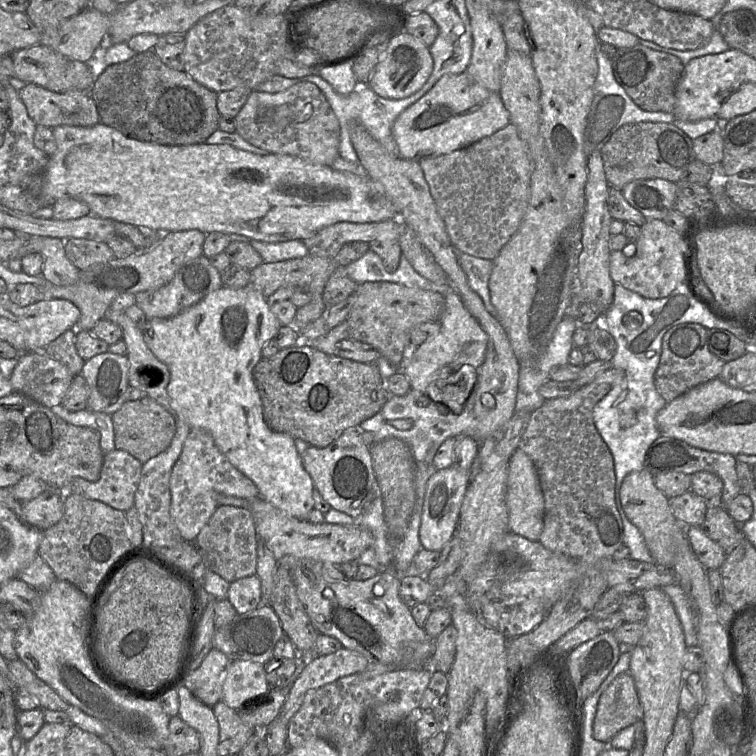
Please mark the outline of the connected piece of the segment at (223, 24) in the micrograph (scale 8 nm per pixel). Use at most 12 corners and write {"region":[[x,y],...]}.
{"region":[[228,5],[186,34],[184,72],[251,91],[306,48],[297,12]]}

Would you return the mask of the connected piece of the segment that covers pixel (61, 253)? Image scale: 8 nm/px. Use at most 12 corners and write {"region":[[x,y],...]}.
{"region":[[44,237],[42,276],[71,286],[79,270],[67,259],[64,240]]}

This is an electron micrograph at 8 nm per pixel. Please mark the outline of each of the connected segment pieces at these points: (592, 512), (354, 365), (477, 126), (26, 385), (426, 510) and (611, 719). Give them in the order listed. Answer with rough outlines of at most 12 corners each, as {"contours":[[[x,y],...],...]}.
{"contours":[[[611,368],[530,414],[518,449],[544,496],[539,542],[602,559],[623,544],[614,461],[594,425]],[[309,345],[252,370],[274,432],[326,447],[389,398]],[[463,72],[397,117],[401,158],[463,149],[509,123]],[[43,352],[20,353],[14,392],[51,409],[74,375]],[[456,438],[433,463],[421,511],[422,548],[456,533],[470,471],[454,464]],[[630,672],[600,695],[593,737],[608,744],[642,719]]]}

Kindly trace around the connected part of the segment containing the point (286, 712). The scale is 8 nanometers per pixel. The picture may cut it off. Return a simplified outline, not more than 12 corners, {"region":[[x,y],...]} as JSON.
{"region":[[345,647],[312,658],[291,686],[277,720],[288,724],[309,691],[363,672]]}

